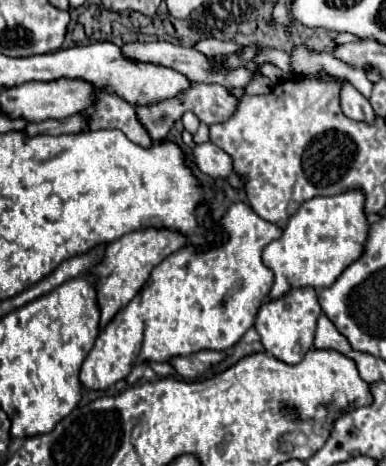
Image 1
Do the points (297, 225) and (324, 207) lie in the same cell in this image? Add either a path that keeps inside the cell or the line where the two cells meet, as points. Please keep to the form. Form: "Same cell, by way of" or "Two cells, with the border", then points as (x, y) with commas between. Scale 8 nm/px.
Same cell, by way of (311, 219)

